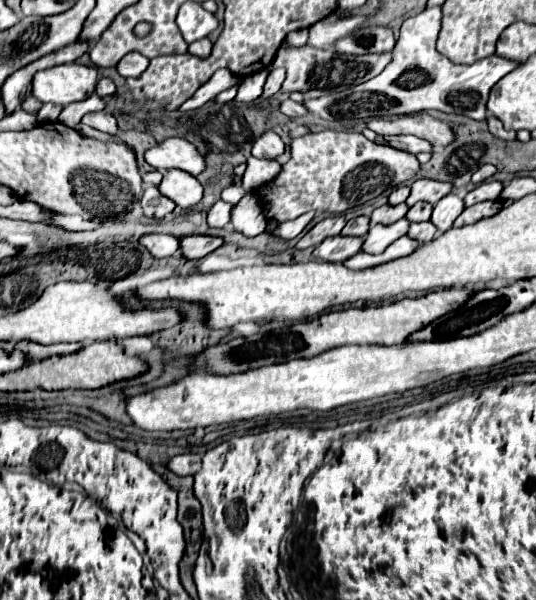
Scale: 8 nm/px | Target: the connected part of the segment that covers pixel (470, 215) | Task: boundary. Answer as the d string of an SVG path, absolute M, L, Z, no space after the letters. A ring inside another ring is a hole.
M486 200L486 202L478 202L470 208L466 208L454 222L454 226L466 226L466 224L474 224L482 218L494 216L498 210L502 208L502 200Z

